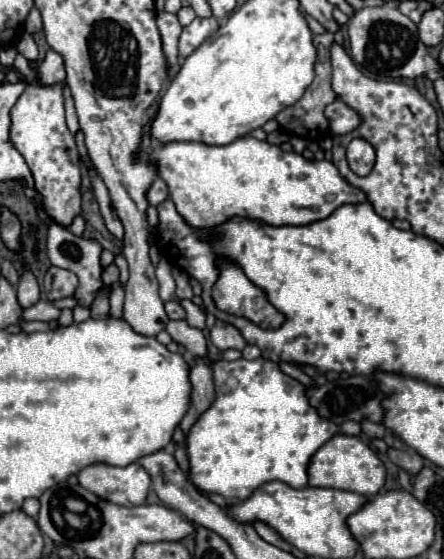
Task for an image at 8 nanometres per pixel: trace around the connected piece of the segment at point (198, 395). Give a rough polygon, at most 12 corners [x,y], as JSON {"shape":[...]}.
{"shape":[[207,359],[191,369],[191,409],[181,421],[185,437],[215,401]]}

